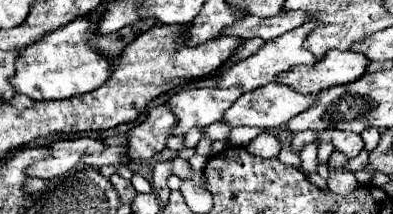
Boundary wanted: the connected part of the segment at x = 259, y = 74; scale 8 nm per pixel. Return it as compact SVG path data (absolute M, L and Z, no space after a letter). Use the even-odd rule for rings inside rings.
M308 21L308 23L304 23L304 25L300 25L300 27L292 29L292 31L288 31L288 33L284 33L284 35L280 35L280 37L268 41L264 47L260 47L258 53L254 53L254 55L250 55L248 59L238 61L236 65L232 65L232 67L222 75L218 87L240 85L242 91L246 93L246 91L252 91L252 89L256 89L256 87L264 87L266 83L278 79L282 73L286 73L286 71L290 71L290 69L294 69L294 67L298 67L298 65L314 65L314 63L316 63L316 57L314 57L308 49L304 49L302 43L304 43L304 39L310 35L310 31L316 29L316 27L320 27L320 25L322 25L322 23Z

